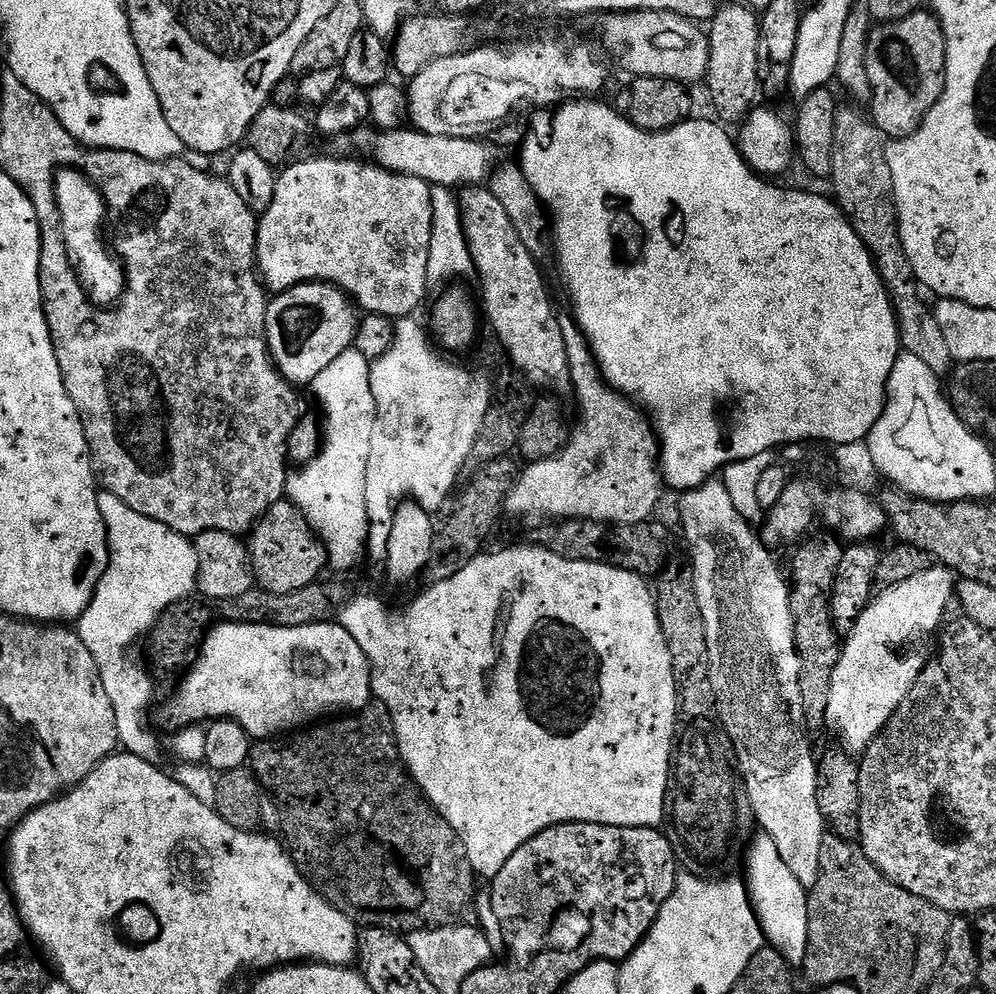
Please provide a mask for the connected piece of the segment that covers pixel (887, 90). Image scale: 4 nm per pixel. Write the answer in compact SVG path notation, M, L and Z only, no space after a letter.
M921 10L893 24L877 23L868 35L865 64L872 91L872 123L888 140L914 135L944 93L946 42L939 20L931 11Z

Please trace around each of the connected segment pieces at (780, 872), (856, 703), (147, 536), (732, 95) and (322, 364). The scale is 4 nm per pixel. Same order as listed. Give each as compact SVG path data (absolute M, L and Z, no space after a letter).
M763 834L753 835L748 843L746 865L748 864L748 897L752 899L752 908L760 919L760 929L764 931L764 939L774 950L786 958L793 966L803 965L808 949L808 892L794 878L790 866L782 862L782 854L778 854L778 846L774 846L774 838Z
M933 566L930 570L922 570L922 574L910 578L907 582L898 582L898 586L890 586L875 593L874 599L868 608L862 614L862 618L858 618L858 626L854 626L854 630L843 641L840 649L840 657L834 666L834 678L830 682L830 702L826 702L826 706L822 709L822 716L828 723L828 728L834 735L840 736L840 740L845 749L852 754L863 754L864 751L872 744L873 738L876 737L890 722L890 718L898 710L898 706L906 698L906 694L910 694L910 690L914 686L914 682L918 682L920 671L923 670L926 663L925 657L920 657L919 640L924 640L940 623L944 620L944 611L951 605L954 600L954 576L947 568L943 566Z
M101 491L98 495L98 510L102 510L102 518L108 531L108 565L96 587L90 606L79 618L78 631L82 642L94 654L96 665L100 667L100 677L106 686L106 695L114 705L114 722L118 726L119 747L143 760L159 761L160 744L154 733L148 729L148 707L152 704L152 680L148 672L132 656L124 656L124 651L131 644L147 637L156 627L156 621L168 609L173 608L181 600L187 600L197 591L198 554L195 543L189 537L170 530L162 522L154 522L146 518L146 514L138 514L138 510L130 510L122 498L114 498L114 494Z
M721 3L710 21L712 29L709 27L706 32L710 46L710 66L706 77L708 92L712 95L712 104L717 114L721 116L719 119L725 125L733 126L739 125L753 111L761 89L758 76L760 20L753 9L740 4Z
M299 284L290 290L271 297L268 313L266 314L266 334L268 339L268 353L276 363L277 370L284 375L294 386L310 386L342 354L346 349L353 347L356 338L358 312L351 300L340 289L332 284Z

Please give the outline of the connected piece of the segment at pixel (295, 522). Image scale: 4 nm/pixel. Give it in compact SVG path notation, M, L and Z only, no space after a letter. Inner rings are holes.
M287 498L278 501L258 521L247 537L246 543L248 562L252 565L255 583L266 592L290 594L294 590L302 590L317 583L321 579L320 571L328 564L324 544L313 532L300 509Z

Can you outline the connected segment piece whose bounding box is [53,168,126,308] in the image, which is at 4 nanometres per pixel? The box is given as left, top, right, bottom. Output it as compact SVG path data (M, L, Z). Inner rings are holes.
M60 169L53 176L53 180L55 182L55 200L59 210L60 232L63 234L63 242L72 268L75 270L84 292L87 293L88 299L96 307L113 307L123 296L126 282L123 265L109 250L104 239L103 230L107 217L104 197L93 186L92 181L76 169Z

